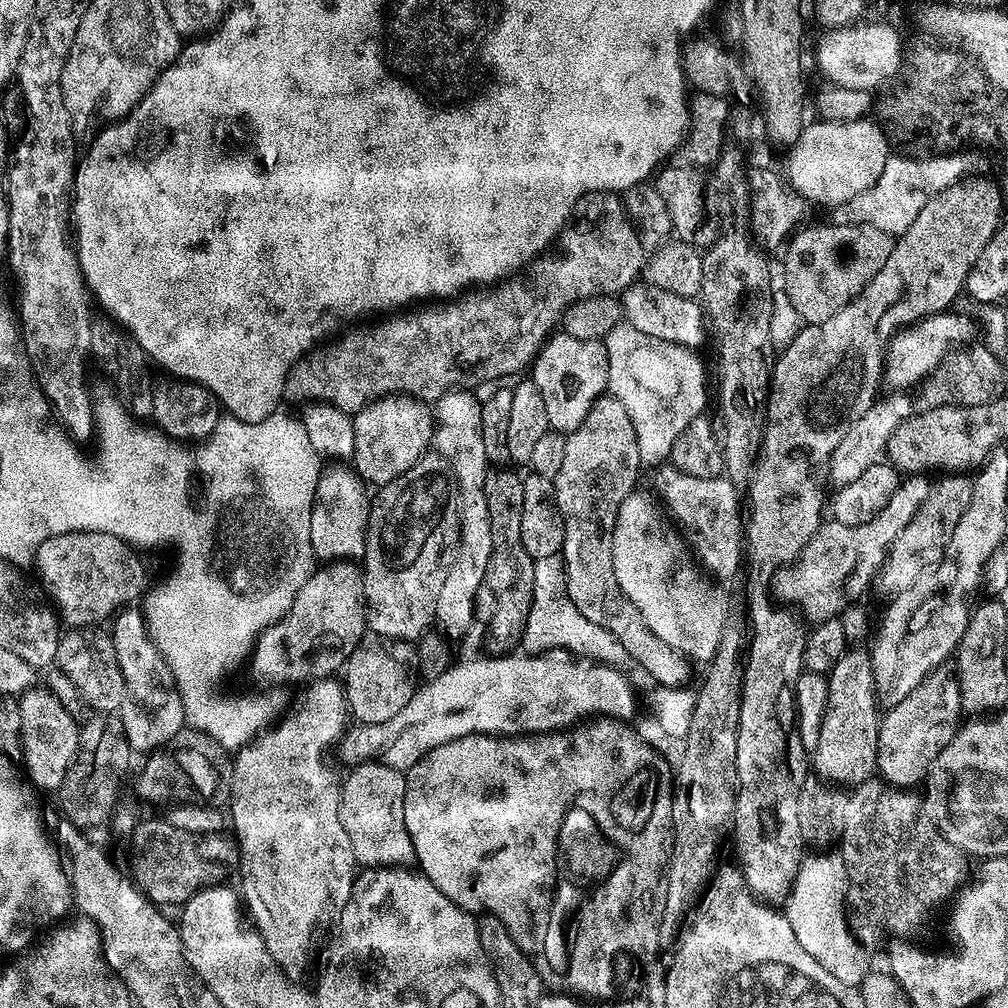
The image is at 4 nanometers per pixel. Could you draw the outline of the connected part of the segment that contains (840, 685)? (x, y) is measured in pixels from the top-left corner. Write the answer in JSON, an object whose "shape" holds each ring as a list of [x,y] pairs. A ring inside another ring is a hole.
{"shape":[[[860,646],[845,650],[827,677],[828,697],[822,726],[818,730],[818,742],[811,753],[812,764],[819,779],[833,786],[855,786],[869,779],[876,768],[876,742],[881,717],[878,715],[871,655],[865,649],[863,652]]]}

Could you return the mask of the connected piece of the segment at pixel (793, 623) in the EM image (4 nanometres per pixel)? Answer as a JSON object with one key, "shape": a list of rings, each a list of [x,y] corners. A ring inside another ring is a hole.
{"shape":[[[965,179],[954,186],[940,192],[937,196],[932,196],[926,202],[926,206],[922,206],[922,210],[918,214],[918,218],[914,218],[914,222],[910,222],[910,226],[904,233],[893,243],[890,250],[890,258],[886,258],[886,266],[882,266],[882,270],[878,270],[878,274],[874,274],[874,278],[860,291],[852,301],[846,306],[842,306],[842,310],[838,310],[838,314],[826,318],[826,322],[821,324],[804,324],[800,332],[790,343],[777,355],[775,364],[772,365],[772,382],[768,393],[768,402],[766,405],[766,419],[764,421],[764,431],[760,434],[760,447],[756,454],[756,463],[752,466],[752,475],[749,476],[746,485],[746,568],[748,564],[748,572],[752,577],[748,580],[748,624],[752,627],[752,637],[746,640],[746,655],[742,660],[742,675],[740,677],[740,709],[738,710],[738,728],[736,730],[736,805],[734,806],[734,814],[730,825],[730,832],[736,835],[736,856],[738,867],[744,880],[748,884],[748,889],[753,896],[761,902],[777,902],[783,901],[787,897],[789,888],[792,887],[792,880],[796,877],[796,871],[802,859],[802,841],[800,839],[800,831],[798,830],[798,814],[796,807],[798,806],[798,790],[805,782],[805,773],[795,772],[792,764],[788,761],[788,739],[793,739],[794,725],[796,723],[796,679],[800,677],[803,661],[804,661],[804,642],[806,639],[806,628],[800,625],[801,617],[797,615],[791,607],[781,606],[774,602],[770,595],[770,581],[776,574],[777,568],[788,566],[799,556],[800,551],[806,546],[806,542],[814,533],[816,533],[822,523],[822,517],[826,512],[826,496],[820,493],[820,488],[816,485],[816,480],[812,477],[812,456],[821,456],[827,458],[832,455],[833,450],[838,446],[838,442],[842,442],[842,438],[846,434],[846,430],[850,430],[850,426],[854,422],[858,422],[858,418],[862,418],[862,414],[866,414],[866,410],[870,410],[872,405],[878,399],[876,391],[882,388],[882,377],[884,375],[884,362],[886,359],[886,345],[889,343],[890,337],[901,326],[907,325],[909,322],[919,322],[927,319],[928,316],[937,315],[946,309],[949,309],[952,299],[956,294],[960,294],[964,287],[964,281],[968,279],[970,270],[978,254],[982,252],[982,246],[986,246],[986,242],[990,242],[990,238],[995,234],[996,229],[1002,223],[1000,215],[1004,212],[1005,197],[1000,195],[999,183],[988,180],[972,180]]]}

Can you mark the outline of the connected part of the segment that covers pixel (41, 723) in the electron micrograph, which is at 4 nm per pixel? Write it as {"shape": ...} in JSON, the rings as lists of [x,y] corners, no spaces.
{"shape":[[[36,686],[18,697],[20,706],[20,756],[24,760],[23,771],[33,789],[56,794],[62,786],[67,768],[75,758],[79,746],[81,725],[54,698],[52,692]]]}

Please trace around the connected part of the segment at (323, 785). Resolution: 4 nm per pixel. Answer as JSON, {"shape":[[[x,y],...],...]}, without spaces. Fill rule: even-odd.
{"shape":[[[316,678],[311,681],[312,684],[309,686],[308,689],[305,690],[304,693],[301,694],[300,697],[297,698],[296,704],[297,708],[293,710],[293,712],[285,711],[283,715],[279,717],[273,723],[271,726],[264,729],[263,732],[260,733],[259,736],[256,737],[255,740],[252,741],[251,744],[244,745],[243,748],[239,749],[235,753],[234,759],[231,761],[230,764],[230,788],[232,784],[232,816],[230,812],[230,828],[232,824],[231,831],[234,833],[234,839],[238,845],[238,877],[240,876],[240,884],[238,883],[238,892],[239,895],[242,897],[242,904],[243,907],[246,909],[247,915],[248,912],[250,915],[252,915],[251,923],[254,925],[257,932],[259,932],[260,937],[262,938],[262,942],[266,946],[266,950],[270,950],[270,958],[274,958],[274,962],[277,966],[283,970],[284,975],[288,977],[289,980],[296,982],[299,981],[298,978],[300,975],[303,974],[304,971],[308,968],[308,963],[312,960],[312,939],[316,936],[316,923],[319,922],[320,919],[324,916],[324,911],[328,908],[328,903],[331,902],[331,900],[337,900],[337,905],[343,906],[346,901],[348,901],[348,895],[352,892],[352,884],[356,881],[357,875],[358,875],[358,865],[356,862],[356,859],[354,858],[354,850],[350,850],[350,838],[346,838],[346,830],[342,826],[342,822],[340,821],[340,785],[341,781],[338,779],[336,780],[336,772],[334,769],[331,768],[330,765],[327,764],[326,761],[324,761],[324,752],[328,752],[334,745],[343,737],[346,729],[349,727],[350,724],[350,713],[348,710],[348,699],[344,696],[344,685],[341,683],[339,679],[336,678]]]}

